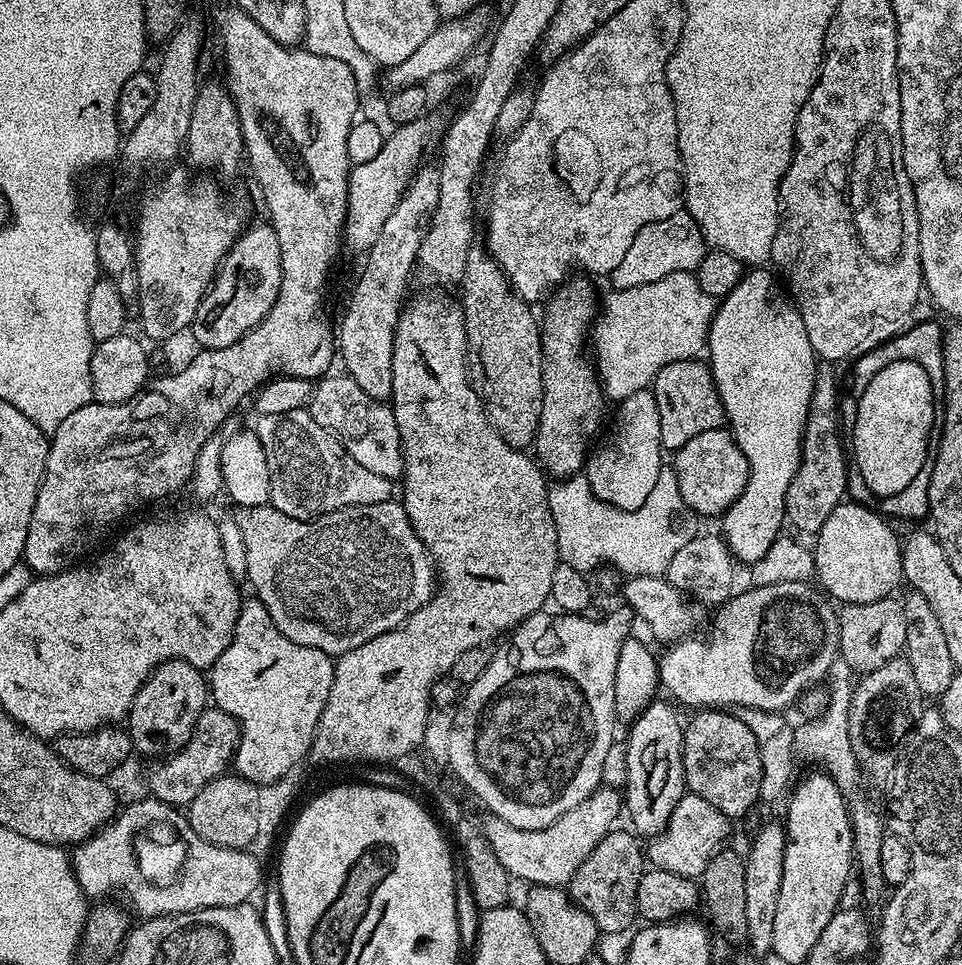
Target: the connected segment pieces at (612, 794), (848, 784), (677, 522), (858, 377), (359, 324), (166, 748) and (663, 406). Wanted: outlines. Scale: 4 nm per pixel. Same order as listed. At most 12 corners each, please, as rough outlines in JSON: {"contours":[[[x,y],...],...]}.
{"contours":[[[601,786],[542,830],[489,815],[509,876],[559,888],[613,831],[621,793]],[[831,663],[824,718],[794,728],[793,755],[850,792],[860,771],[849,734],[854,673]],[[661,467],[650,498],[612,508],[584,474],[553,483],[561,561],[663,577],[698,517]],[[909,325],[857,357],[860,393],[894,361],[917,362],[931,381],[936,440],[945,422],[943,325]],[[416,169],[338,320],[343,371],[391,401],[408,275],[438,206]],[[174,659],[126,717],[133,749],[173,756],[209,707],[201,669]],[[703,359],[662,366],[650,387],[661,449],[725,427]]]}

